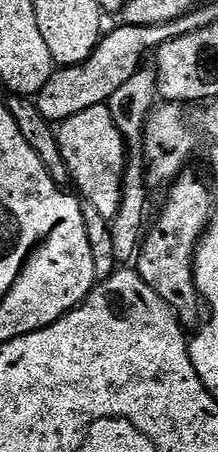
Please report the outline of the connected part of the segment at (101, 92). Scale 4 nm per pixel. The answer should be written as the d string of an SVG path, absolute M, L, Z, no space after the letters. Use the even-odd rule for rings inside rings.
M183 17L167 23L151 23L148 27L118 25L115 31L107 30L88 58L71 67L55 70L48 85L37 93L38 108L46 119L61 121L76 113L84 113L84 109L92 109L92 105L109 104L112 93L116 93L116 89L120 89L120 85L124 85L124 81L143 66L145 59L142 58L150 50L151 54L169 39L184 37L184 33L192 33L194 29L195 24Z

